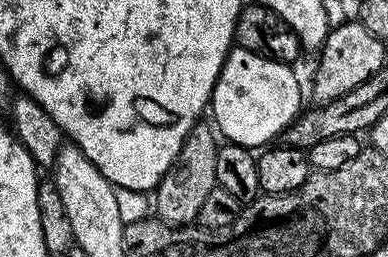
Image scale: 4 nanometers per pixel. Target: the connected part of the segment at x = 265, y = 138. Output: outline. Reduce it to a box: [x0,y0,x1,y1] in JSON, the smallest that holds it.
[209,48,301,151]

